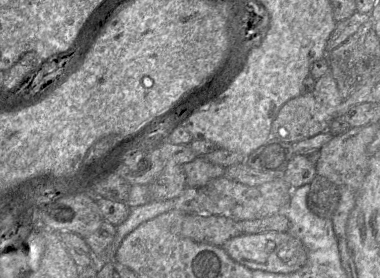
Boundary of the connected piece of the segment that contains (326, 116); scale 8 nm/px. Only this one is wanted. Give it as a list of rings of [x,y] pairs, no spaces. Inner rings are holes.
[[[327,72],[316,80],[311,92],[292,98],[281,107],[272,123],[270,138],[293,144],[327,131],[341,102],[337,83],[331,72]]]

